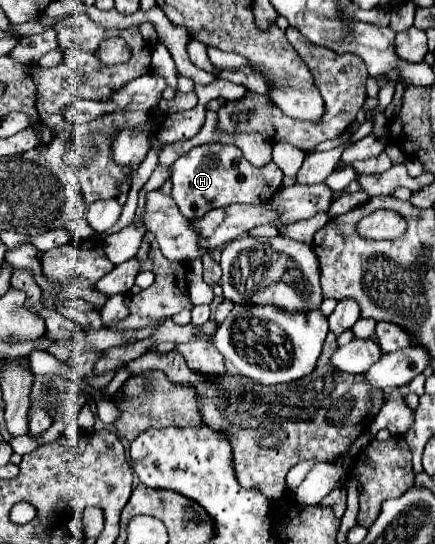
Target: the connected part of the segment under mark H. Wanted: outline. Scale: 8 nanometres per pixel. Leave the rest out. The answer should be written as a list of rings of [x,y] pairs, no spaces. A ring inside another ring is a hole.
[[[202,144],[192,148],[188,154],[180,156],[172,164],[172,200],[186,218],[198,218],[214,208],[224,208],[230,204],[262,204],[270,200],[270,194],[280,190],[282,170],[268,162],[266,166],[252,166],[242,150],[234,144]]]

